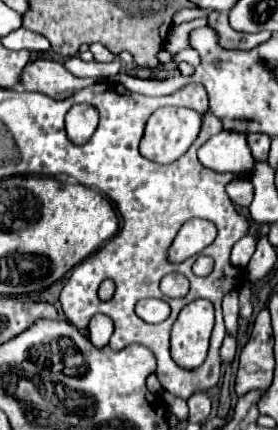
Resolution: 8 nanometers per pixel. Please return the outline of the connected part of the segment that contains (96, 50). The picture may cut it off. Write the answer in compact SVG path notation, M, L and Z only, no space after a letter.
M92 44L90 52L94 54L94 60L98 60L98 62L112 62L114 60L114 54L110 50L106 50L104 46L100 46L100 44Z

